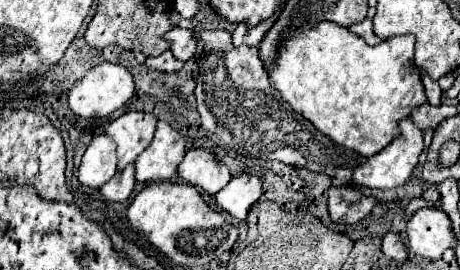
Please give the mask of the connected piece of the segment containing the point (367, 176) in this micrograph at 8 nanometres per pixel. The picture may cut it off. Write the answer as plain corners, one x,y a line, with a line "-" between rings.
403,120
401,122
401,134
399,138
395,138
381,154
369,158
367,162
359,164
355,170
353,170
353,180
349,182
351,188
371,188
371,190
391,190
391,188
397,188
397,186
403,186
413,168
417,166
417,158
423,150
423,134
421,130
413,124
413,120

